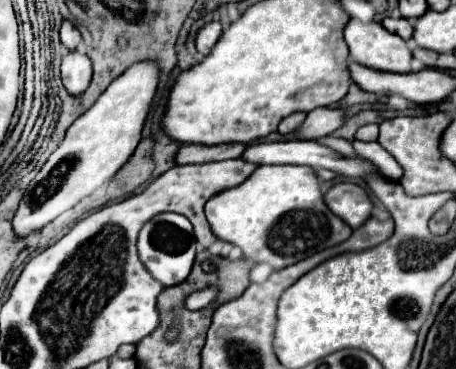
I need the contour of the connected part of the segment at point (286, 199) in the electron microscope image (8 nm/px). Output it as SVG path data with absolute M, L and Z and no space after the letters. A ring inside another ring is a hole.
M302 165L256 167L244 185L206 203L206 219L218 239L238 245L252 263L270 263L274 269L302 261L352 235L352 229L326 207L316 169Z

